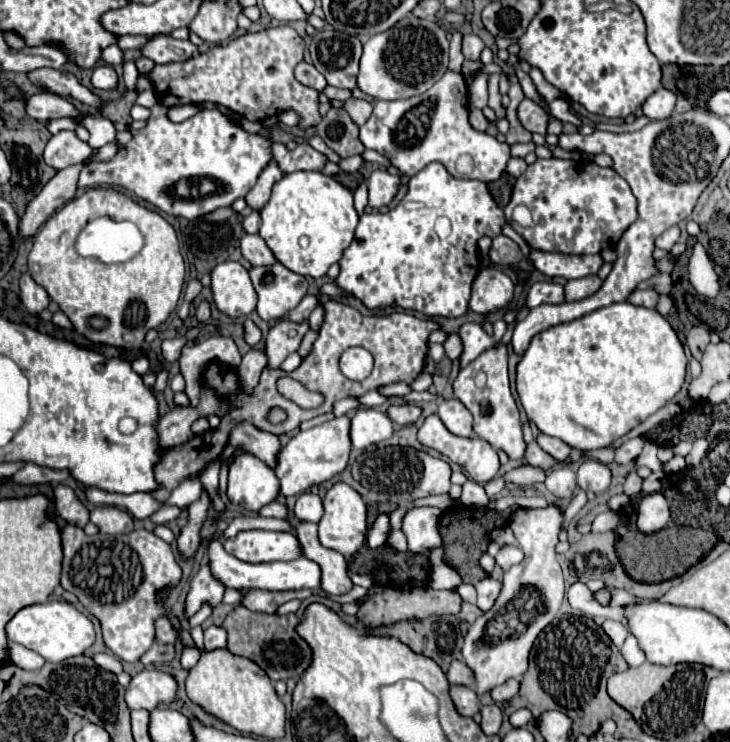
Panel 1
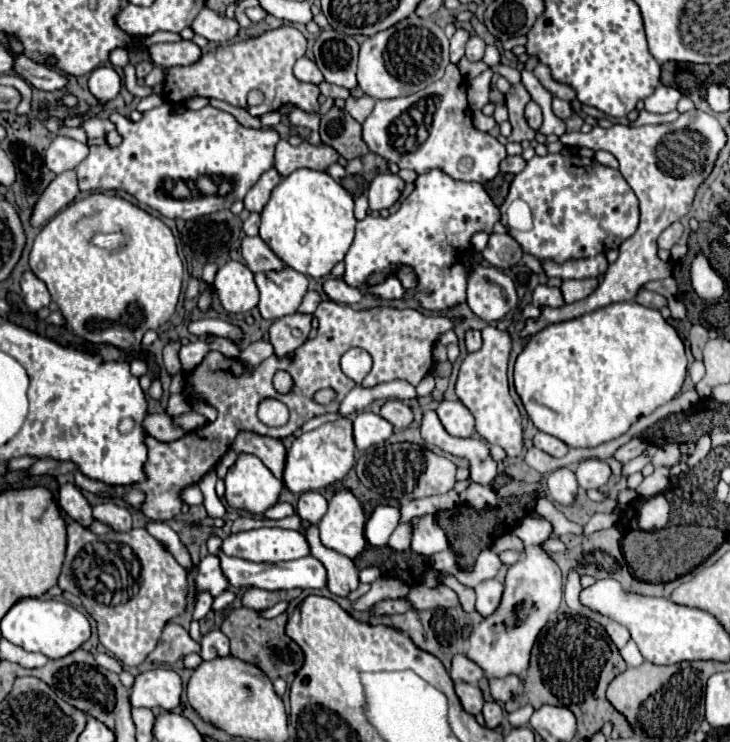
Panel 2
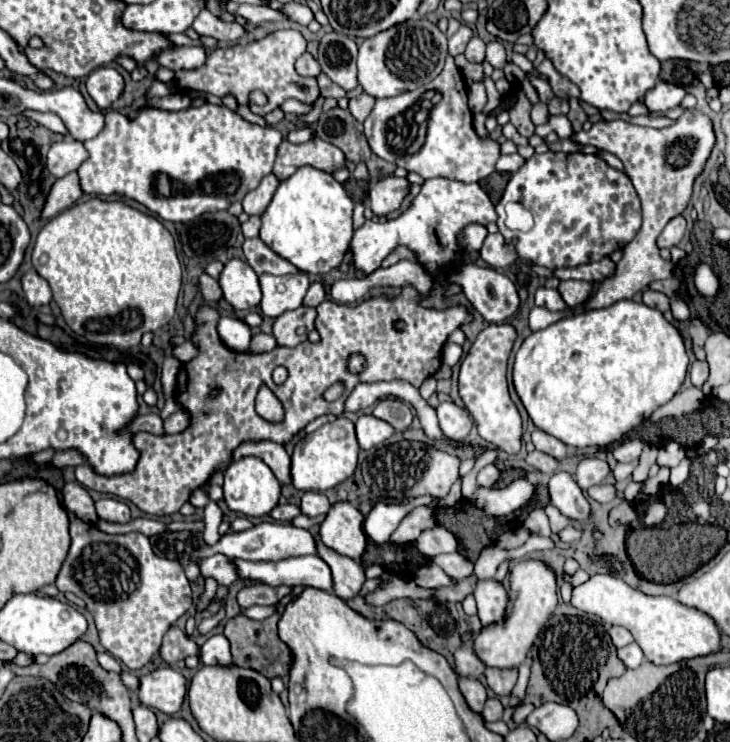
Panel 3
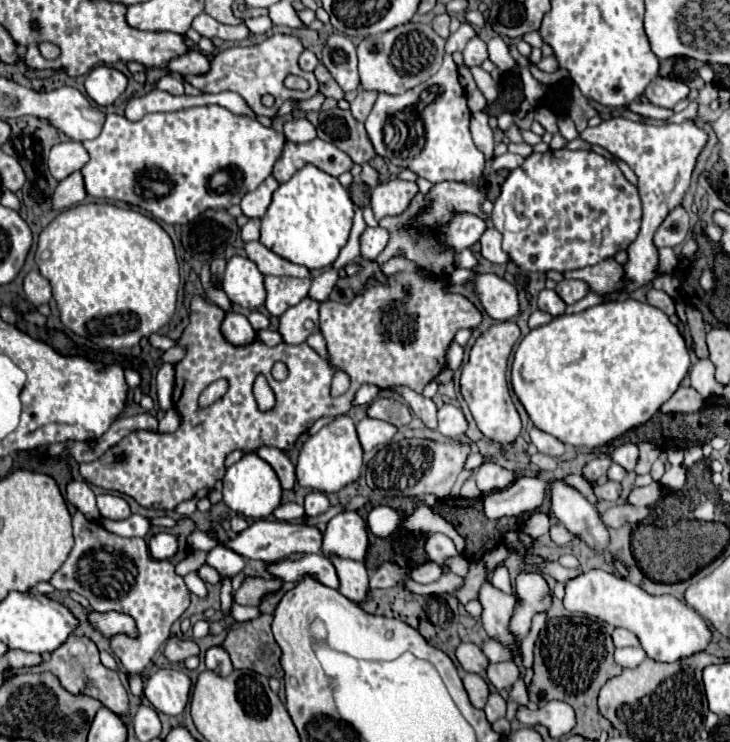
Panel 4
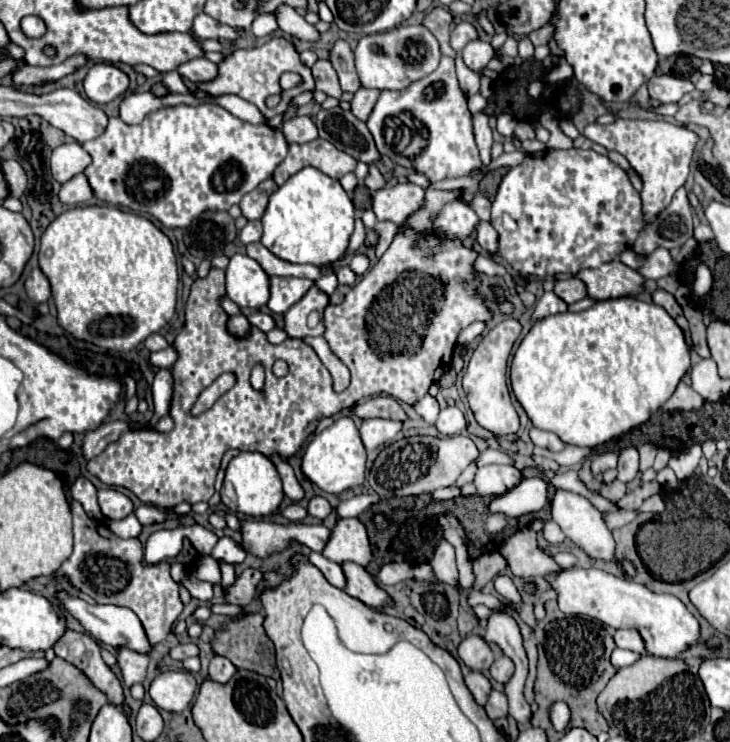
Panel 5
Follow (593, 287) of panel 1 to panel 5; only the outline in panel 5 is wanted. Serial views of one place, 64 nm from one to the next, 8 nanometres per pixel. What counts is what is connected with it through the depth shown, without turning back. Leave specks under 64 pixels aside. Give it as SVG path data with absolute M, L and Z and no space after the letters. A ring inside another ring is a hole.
M566 278L566 280L556 280L554 284L554 294L560 296L566 304L574 304L586 296L586 286L578 278Z

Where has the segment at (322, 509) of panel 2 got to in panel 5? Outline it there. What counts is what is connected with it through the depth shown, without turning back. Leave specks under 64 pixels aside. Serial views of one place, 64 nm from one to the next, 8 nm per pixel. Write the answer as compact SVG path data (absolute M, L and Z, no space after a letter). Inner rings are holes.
M312 498L310 504L308 504L308 514L316 516L320 520L324 520L330 512L332 512L332 506L330 506L330 502L326 498Z

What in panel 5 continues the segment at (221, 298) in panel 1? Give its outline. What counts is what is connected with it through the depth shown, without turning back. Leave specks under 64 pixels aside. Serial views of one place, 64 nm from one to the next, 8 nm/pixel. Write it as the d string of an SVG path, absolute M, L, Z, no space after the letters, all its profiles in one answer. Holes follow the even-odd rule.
M234 254L226 268L226 294L240 308L260 308L270 298L268 274L250 256Z

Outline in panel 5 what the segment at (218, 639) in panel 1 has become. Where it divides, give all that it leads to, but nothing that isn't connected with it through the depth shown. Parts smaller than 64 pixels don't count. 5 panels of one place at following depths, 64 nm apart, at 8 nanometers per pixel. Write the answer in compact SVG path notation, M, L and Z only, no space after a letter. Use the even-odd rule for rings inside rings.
M212 656L212 660L210 660L210 680L218 682L218 684L226 684L236 672L238 672L238 668L230 660L224 660L222 656Z

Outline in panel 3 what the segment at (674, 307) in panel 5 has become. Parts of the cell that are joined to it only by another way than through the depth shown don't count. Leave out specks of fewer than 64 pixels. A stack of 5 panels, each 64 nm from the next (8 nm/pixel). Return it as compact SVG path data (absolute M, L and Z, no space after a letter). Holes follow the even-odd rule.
M648 288L648 290L644 290L642 300L644 300L646 306L656 308L656 310L660 310L660 312L670 310L670 300L668 300L668 296L662 294L662 292L656 292L656 290L650 290L650 288Z

